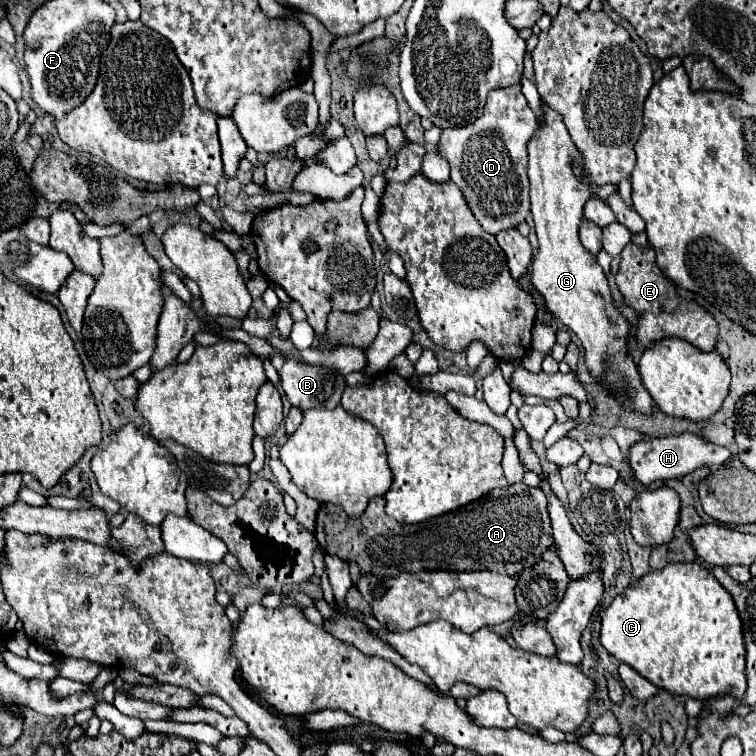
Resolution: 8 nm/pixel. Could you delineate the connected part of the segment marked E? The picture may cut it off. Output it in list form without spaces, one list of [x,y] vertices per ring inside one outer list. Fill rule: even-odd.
[[[629,243],[621,253],[621,265],[615,279],[619,291],[623,293],[623,301],[643,315],[637,323],[637,341],[643,351],[665,337],[685,339],[701,351],[715,349],[719,335],[717,321],[695,301],[687,301],[677,293],[675,283],[655,263],[655,251],[651,247],[639,247],[635,243]]]

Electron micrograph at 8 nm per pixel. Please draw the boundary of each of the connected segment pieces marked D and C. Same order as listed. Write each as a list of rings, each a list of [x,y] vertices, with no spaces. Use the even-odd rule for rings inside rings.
[[[519,85],[493,89],[485,103],[485,113],[473,125],[443,129],[437,153],[451,167],[451,181],[461,189],[471,213],[481,227],[493,235],[517,229],[531,213],[527,177],[527,141],[539,131],[539,121],[531,111]]]
[[[697,563],[667,565],[661,571],[641,577],[635,585],[629,585],[625,593],[617,595],[603,613],[599,641],[617,661],[633,667],[653,685],[667,689],[673,695],[685,695],[703,701],[731,693],[739,701],[747,689],[743,631],[733,597],[719,585],[709,569],[701,569]]]

